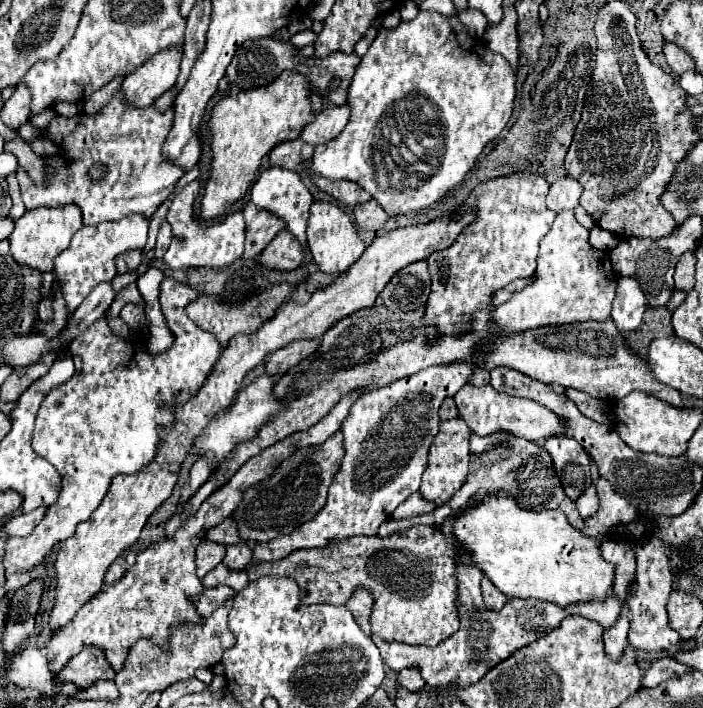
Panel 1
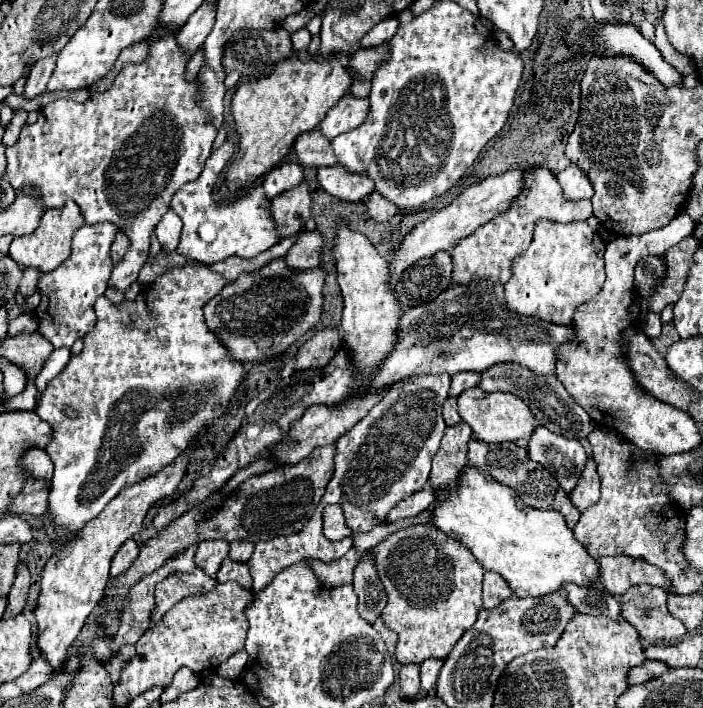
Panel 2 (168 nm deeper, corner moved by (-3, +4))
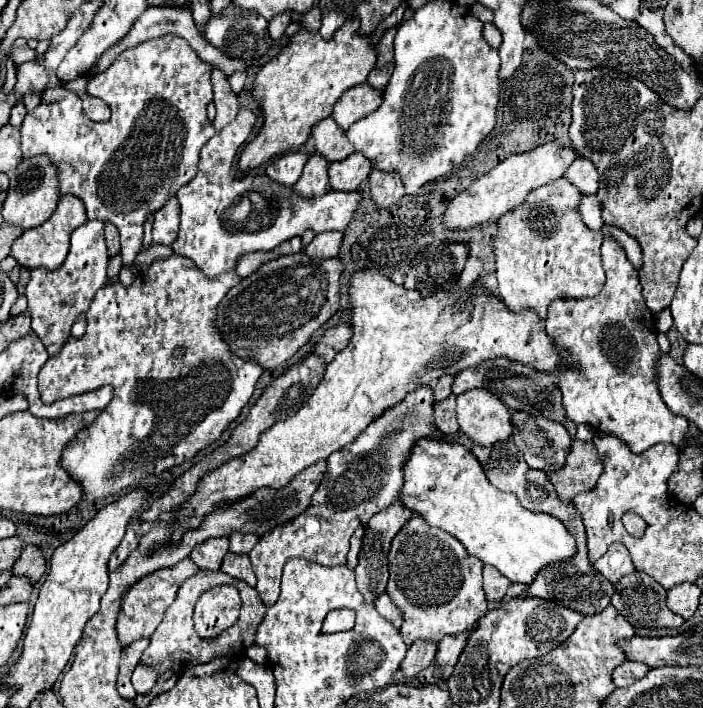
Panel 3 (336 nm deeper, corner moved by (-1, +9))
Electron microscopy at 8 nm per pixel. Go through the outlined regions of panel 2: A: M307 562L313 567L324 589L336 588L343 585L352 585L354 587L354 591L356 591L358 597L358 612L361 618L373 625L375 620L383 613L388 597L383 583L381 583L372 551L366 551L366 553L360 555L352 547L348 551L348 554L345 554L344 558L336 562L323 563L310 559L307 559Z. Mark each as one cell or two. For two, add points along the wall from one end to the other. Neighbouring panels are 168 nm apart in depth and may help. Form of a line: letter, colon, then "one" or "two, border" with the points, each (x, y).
A: two, border (362, 555), (353, 569), (352, 584)

